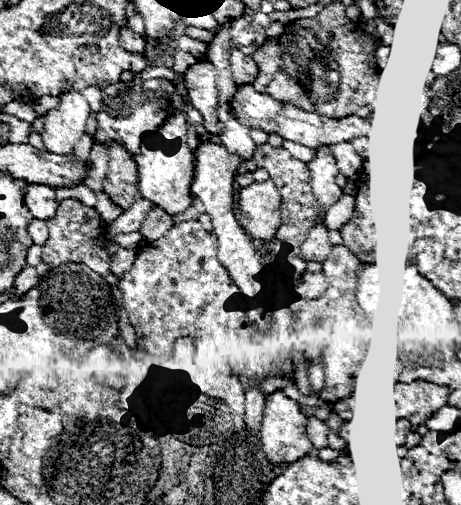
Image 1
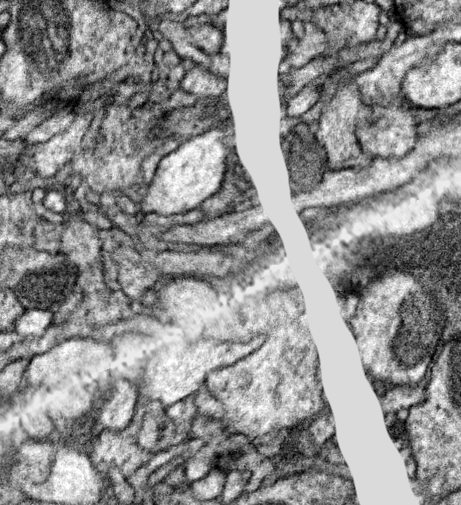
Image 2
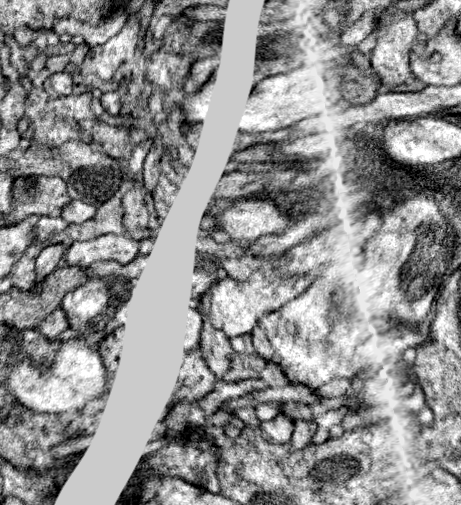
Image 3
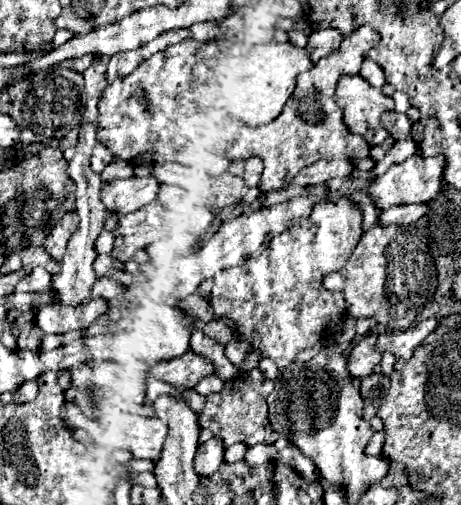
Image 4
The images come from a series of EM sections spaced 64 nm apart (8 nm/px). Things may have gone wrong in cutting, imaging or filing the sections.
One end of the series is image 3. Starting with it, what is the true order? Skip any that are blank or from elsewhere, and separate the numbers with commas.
3, 2, 1, 4

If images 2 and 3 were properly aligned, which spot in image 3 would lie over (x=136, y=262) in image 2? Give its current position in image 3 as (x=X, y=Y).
(x=170, y=180)

